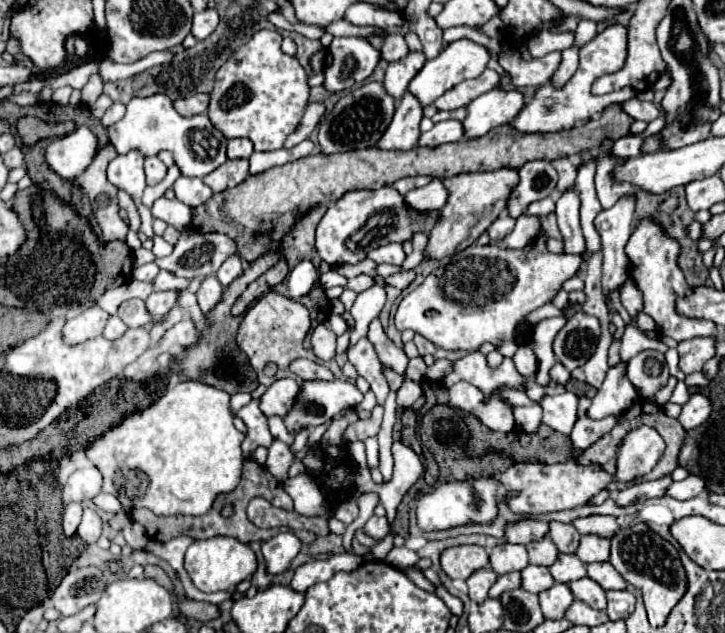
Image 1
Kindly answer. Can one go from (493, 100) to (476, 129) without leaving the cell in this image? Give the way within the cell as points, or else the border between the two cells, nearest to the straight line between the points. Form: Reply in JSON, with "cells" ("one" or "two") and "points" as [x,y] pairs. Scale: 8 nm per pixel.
{"cells":"one","points":[[476,123]]}

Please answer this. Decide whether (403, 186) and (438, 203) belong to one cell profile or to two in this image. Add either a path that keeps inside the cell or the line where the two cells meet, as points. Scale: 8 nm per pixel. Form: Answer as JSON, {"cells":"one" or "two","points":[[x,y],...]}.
{"cells":"two","points":[[404,196],[406,195],[406,193],[409,193],[414,189],[425,187],[428,183],[431,183],[433,181],[433,178]]}

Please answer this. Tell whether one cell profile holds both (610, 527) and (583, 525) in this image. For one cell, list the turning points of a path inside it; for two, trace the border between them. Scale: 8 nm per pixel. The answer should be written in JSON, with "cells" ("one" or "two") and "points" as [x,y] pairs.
{"cells":"one","points":[[597,525]]}

